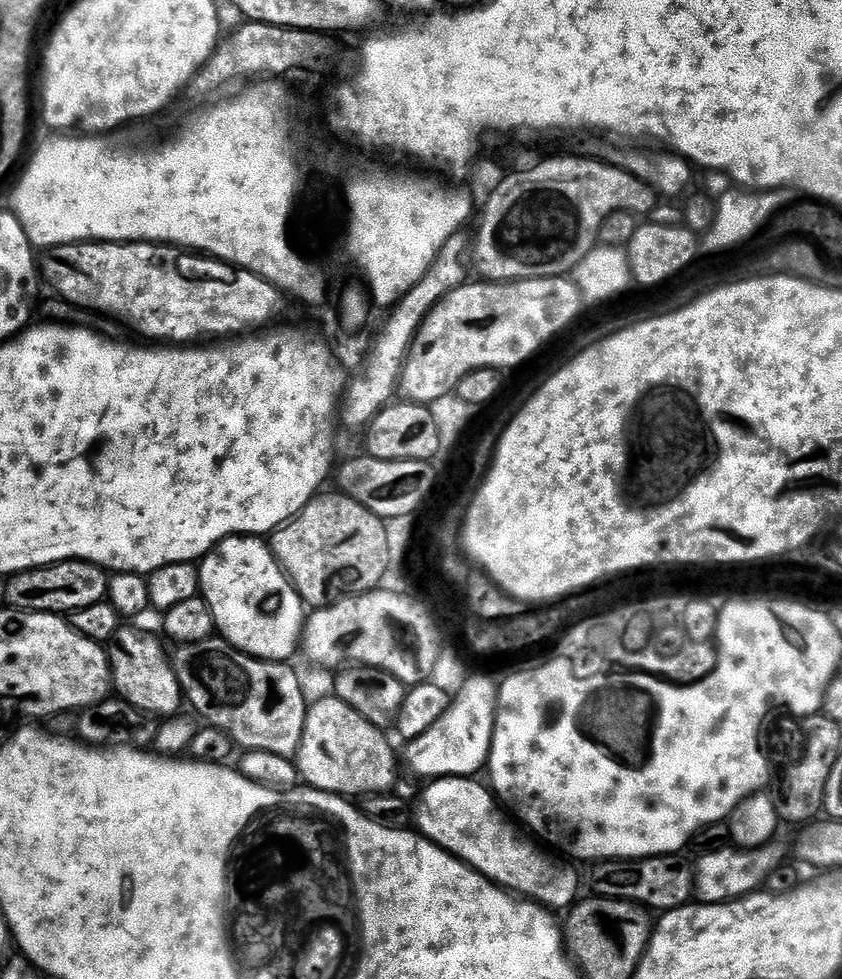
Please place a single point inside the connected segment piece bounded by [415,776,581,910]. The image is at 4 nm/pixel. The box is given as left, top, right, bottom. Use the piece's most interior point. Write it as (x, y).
(456, 813)

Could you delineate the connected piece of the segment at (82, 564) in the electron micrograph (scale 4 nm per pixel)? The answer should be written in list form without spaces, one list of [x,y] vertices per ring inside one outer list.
[[[63,560],[61,564],[49,564],[46,568],[31,568],[7,577],[8,585],[4,588],[4,596],[8,599],[7,607],[17,612],[55,612],[71,614],[86,606],[101,603],[108,595],[109,573],[91,564],[88,560]]]

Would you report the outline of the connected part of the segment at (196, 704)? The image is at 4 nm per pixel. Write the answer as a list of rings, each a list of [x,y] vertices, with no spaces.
[[[223,638],[190,642],[173,649],[172,656],[170,652],[170,665],[180,684],[183,699],[192,703],[193,710],[204,719],[205,725],[224,732],[237,749],[295,757],[310,704],[304,700],[299,686],[301,673],[295,672],[291,663],[256,659],[240,652]]]

